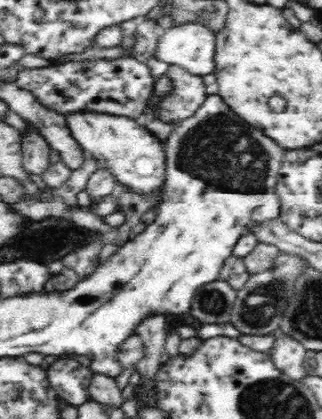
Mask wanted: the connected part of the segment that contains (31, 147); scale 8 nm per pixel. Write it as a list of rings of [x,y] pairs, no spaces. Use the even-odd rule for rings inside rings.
[[[34,129],[32,134],[24,135],[22,144],[23,168],[30,176],[43,176],[49,170],[51,147]]]

